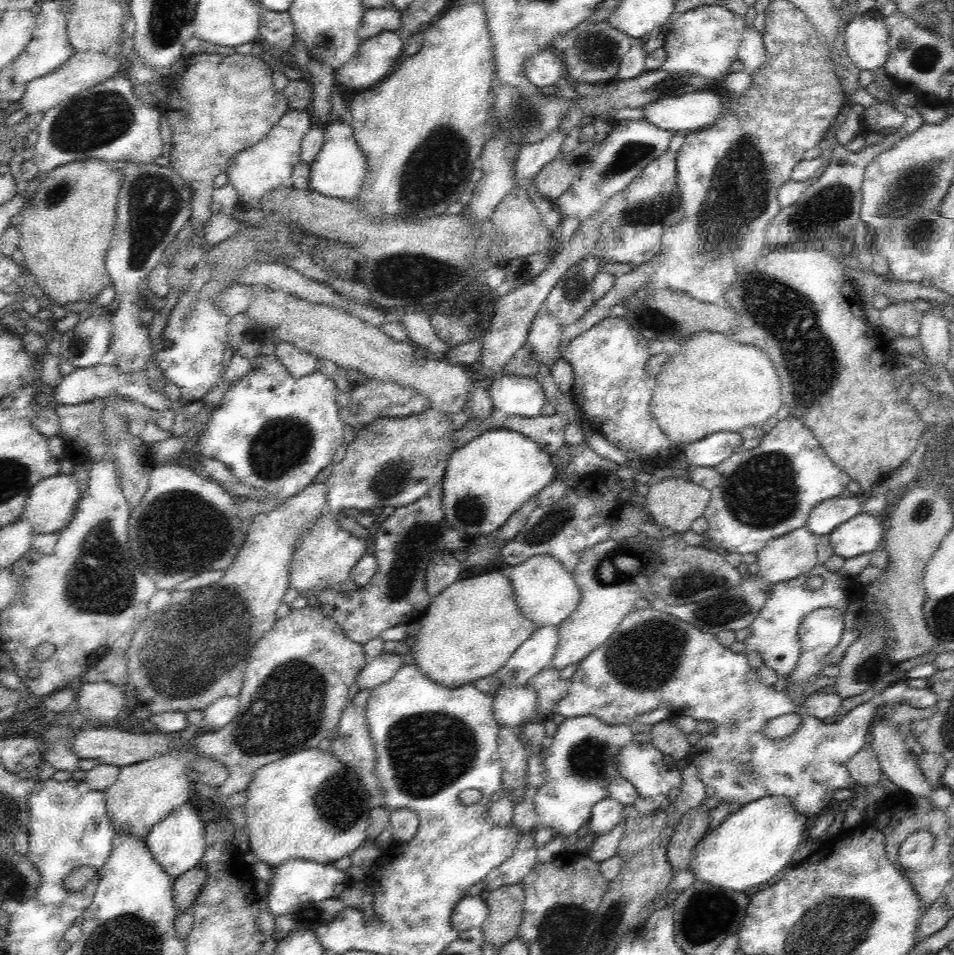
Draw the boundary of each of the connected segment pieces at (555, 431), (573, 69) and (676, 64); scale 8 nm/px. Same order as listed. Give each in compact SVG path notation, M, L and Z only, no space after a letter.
M559 414L553 416L518 417L517 415L503 415L506 420L500 424L502 428L520 432L534 440L544 451L550 455L564 444L564 435L567 421Z
M607 20L586 26L586 30L578 32L578 38L568 45L564 54L560 54L565 65L565 72L572 76L576 82L588 82L594 85L604 85L616 79L619 64L623 56L632 46L631 37L620 30L610 26Z
M717 4L688 10L663 29L665 34L663 47L666 56L661 67L666 72L694 72L707 80L725 76L729 73L728 69L732 62L737 59L737 50L745 25L744 17Z

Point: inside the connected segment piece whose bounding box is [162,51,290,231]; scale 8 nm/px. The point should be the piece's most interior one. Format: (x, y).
(228, 104)

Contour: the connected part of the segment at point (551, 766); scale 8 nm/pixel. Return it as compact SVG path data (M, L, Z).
M596 715L563 718L552 737L548 756L543 759L545 781L534 797L537 828L551 828L554 836L573 835L587 823L596 802L608 797L608 782L621 776L618 754L634 741L634 734L626 723L610 724Z

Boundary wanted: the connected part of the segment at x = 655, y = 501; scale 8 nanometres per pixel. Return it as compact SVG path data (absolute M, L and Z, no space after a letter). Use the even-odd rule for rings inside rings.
M683 475L679 477L668 477L651 484L649 492L645 495L646 503L644 509L649 516L654 518L656 525L668 526L676 533L686 532L691 524L704 514L705 508L711 500L711 495L703 486L696 485L686 479Z

